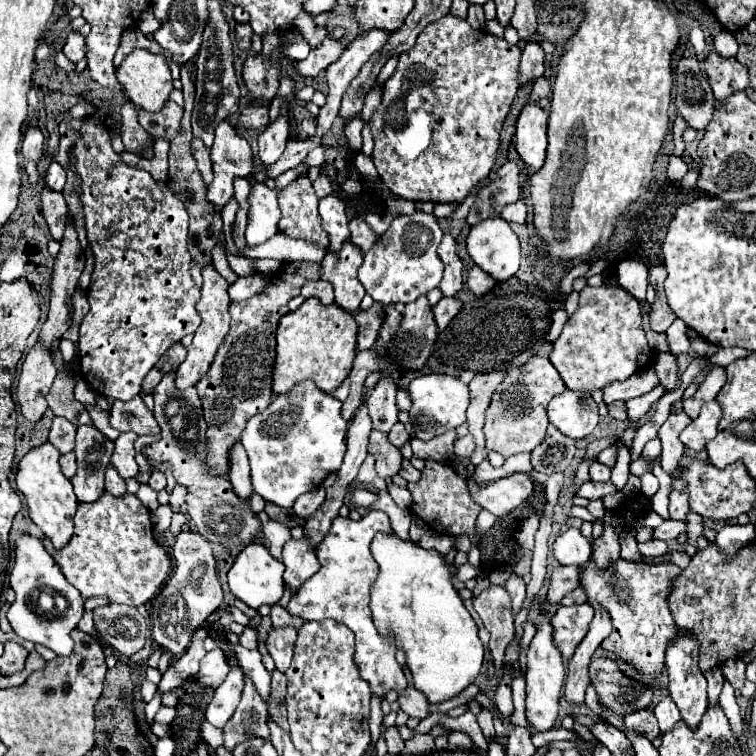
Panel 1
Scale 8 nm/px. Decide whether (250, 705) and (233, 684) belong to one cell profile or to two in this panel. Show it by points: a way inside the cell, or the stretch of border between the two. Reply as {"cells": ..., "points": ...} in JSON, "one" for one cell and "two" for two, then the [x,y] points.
{"cells":"two","points":[[223,728],[240,704],[245,685],[245,676]]}

